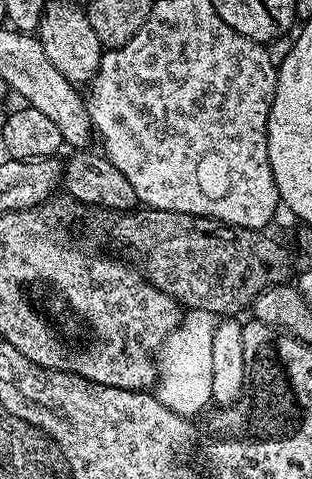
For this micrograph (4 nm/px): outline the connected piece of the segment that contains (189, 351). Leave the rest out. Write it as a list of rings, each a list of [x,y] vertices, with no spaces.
[[[187,310],[178,328],[166,338],[158,365],[156,394],[168,409],[187,417],[195,417],[212,403],[212,341],[215,316],[207,311]]]

